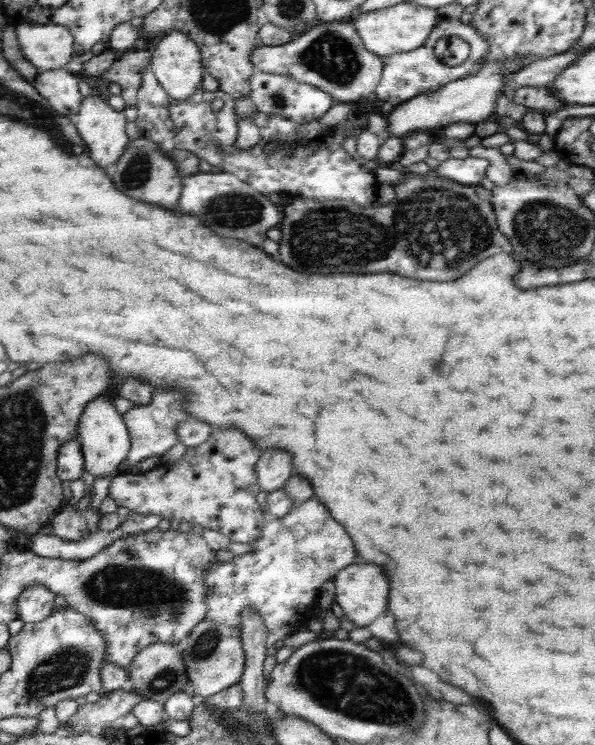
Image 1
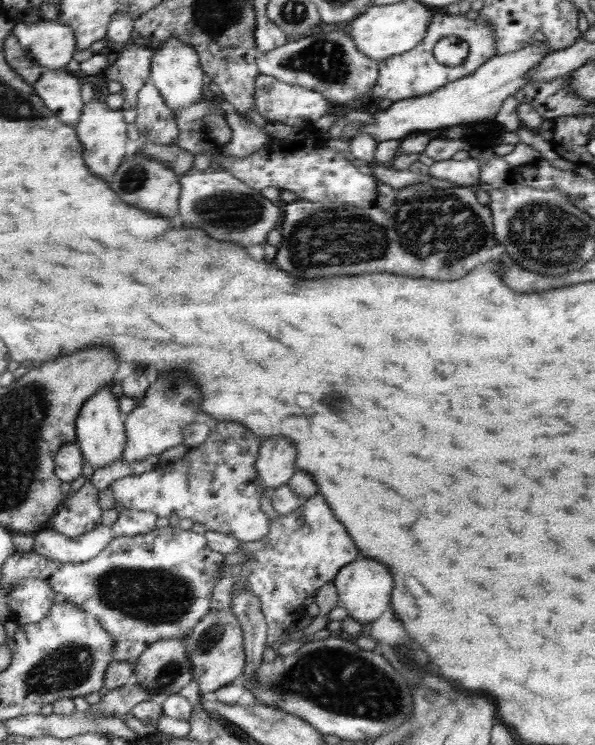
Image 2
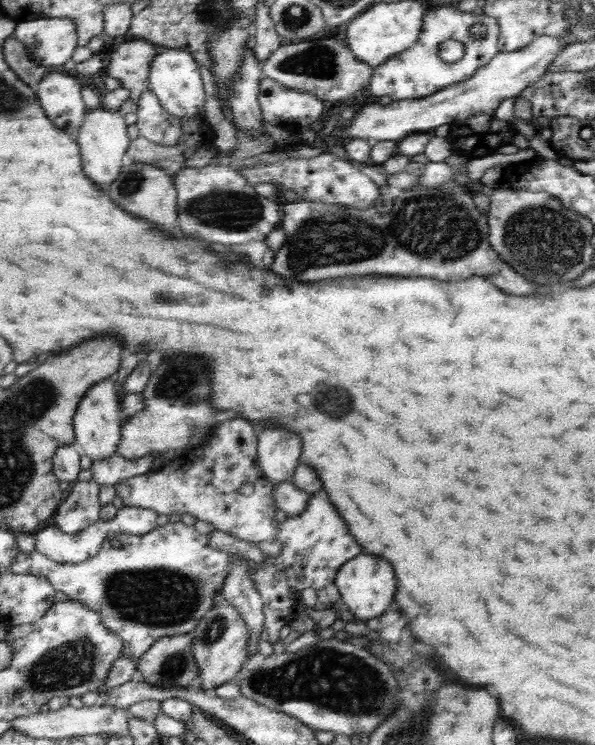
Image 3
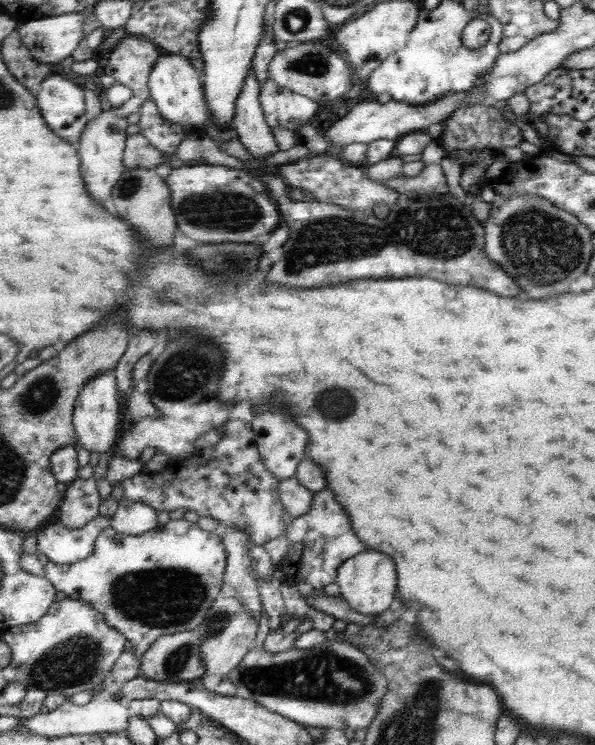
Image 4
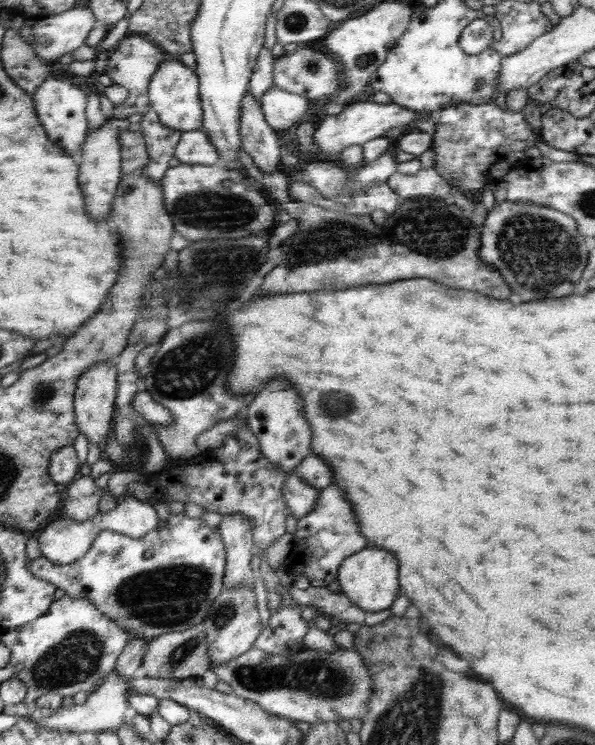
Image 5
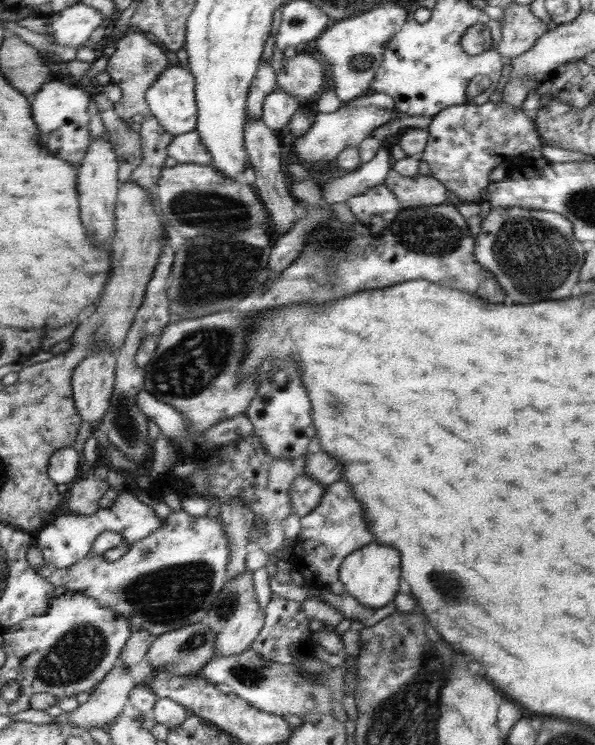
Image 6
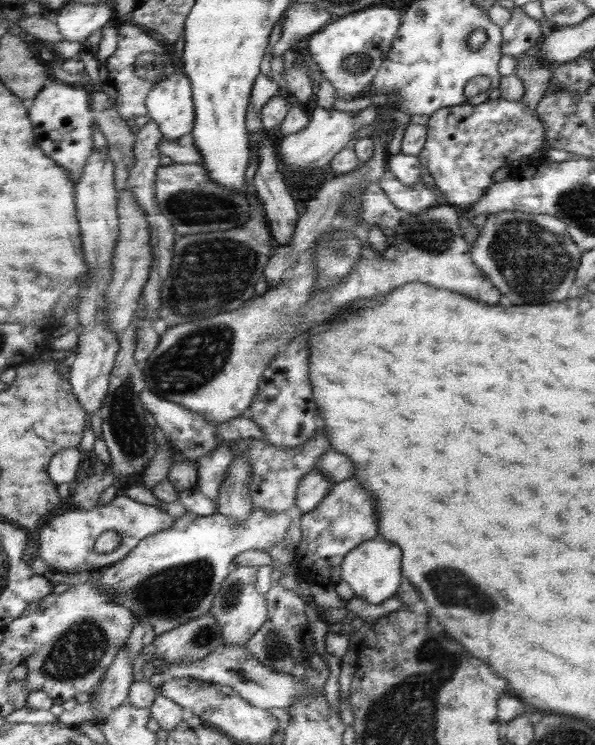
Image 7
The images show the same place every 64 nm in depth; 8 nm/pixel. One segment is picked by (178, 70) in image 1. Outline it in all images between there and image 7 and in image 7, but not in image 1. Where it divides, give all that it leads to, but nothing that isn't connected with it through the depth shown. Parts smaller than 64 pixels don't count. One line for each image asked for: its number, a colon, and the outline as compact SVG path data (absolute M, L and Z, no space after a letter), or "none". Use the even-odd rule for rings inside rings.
2: M181 38L163 42L161 48L157 50L155 58L153 58L151 82L159 88L159 92L165 96L167 104L173 110L191 108L191 106L199 104L203 100L203 88L207 82L207 74L203 70L203 62L199 58L197 48L193 48L191 44L185 44Z
3: M167 48L153 62L151 90L159 96L161 104L177 118L195 116L205 110L207 92L203 88L203 78L201 78L199 66L201 64L195 60L195 56L189 50L179 50L179 48Z
4: M173 52L163 54L151 72L151 96L157 102L163 118L181 124L185 130L203 130L209 120L205 82L201 82L201 72L191 64L189 56L179 56Z
5: M169 56L167 62L157 70L157 76L151 82L149 106L153 106L157 110L157 114L161 116L161 124L165 124L173 130L181 130L183 134L203 130L205 110L203 110L203 98L201 98L199 72L181 64L179 58Z
6: M173 62L169 70L163 72L163 76L151 86L147 94L147 102L151 106L151 112L157 116L161 126L169 130L175 138L195 132L199 128L199 100L197 100L197 80L195 74L187 68L181 68L179 62Z
7: M175 72L165 80L161 78L153 86L147 106L149 118L153 118L161 132L165 132L165 140L177 142L195 132L195 88L187 72Z

